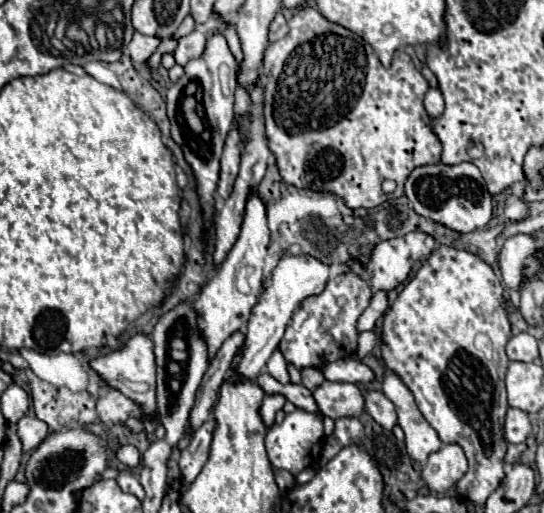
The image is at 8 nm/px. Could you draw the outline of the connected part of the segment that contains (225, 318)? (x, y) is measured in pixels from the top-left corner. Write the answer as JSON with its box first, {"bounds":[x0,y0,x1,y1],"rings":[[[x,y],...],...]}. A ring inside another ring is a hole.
{"bounds":[192,194,270,360],"rings":[[[252,194],[246,204],[244,224],[236,244],[228,252],[226,260],[222,262],[214,278],[202,288],[198,300],[192,304],[198,316],[198,332],[208,348],[208,360],[216,356],[216,352],[220,350],[222,342],[228,336],[232,336],[234,332],[246,332],[250,312],[262,294],[262,280],[264,280],[262,272],[264,272],[264,256],[268,242],[270,242],[270,232],[268,232],[266,208],[264,202],[258,198],[258,194]]]}

